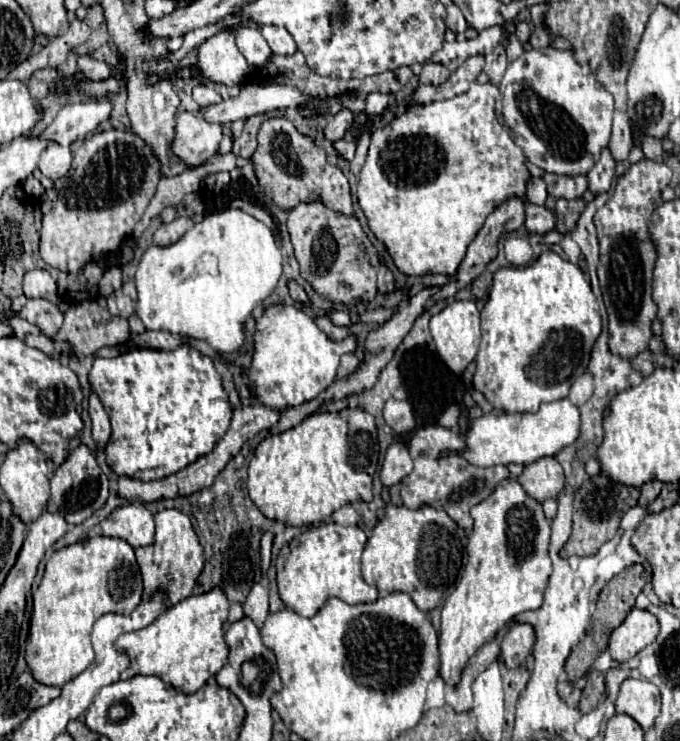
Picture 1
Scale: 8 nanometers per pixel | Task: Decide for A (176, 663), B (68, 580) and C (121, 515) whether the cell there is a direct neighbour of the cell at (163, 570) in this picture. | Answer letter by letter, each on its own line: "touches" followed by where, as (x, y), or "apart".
A: touches (178, 601)
B: touches (139, 571)
C: touches (154, 535)

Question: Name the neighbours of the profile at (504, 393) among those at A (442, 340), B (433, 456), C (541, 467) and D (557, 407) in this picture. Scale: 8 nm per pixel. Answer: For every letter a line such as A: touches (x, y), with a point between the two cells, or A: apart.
A: touches (481, 336)
B: apart
C: apart
D: touches (530, 412)

